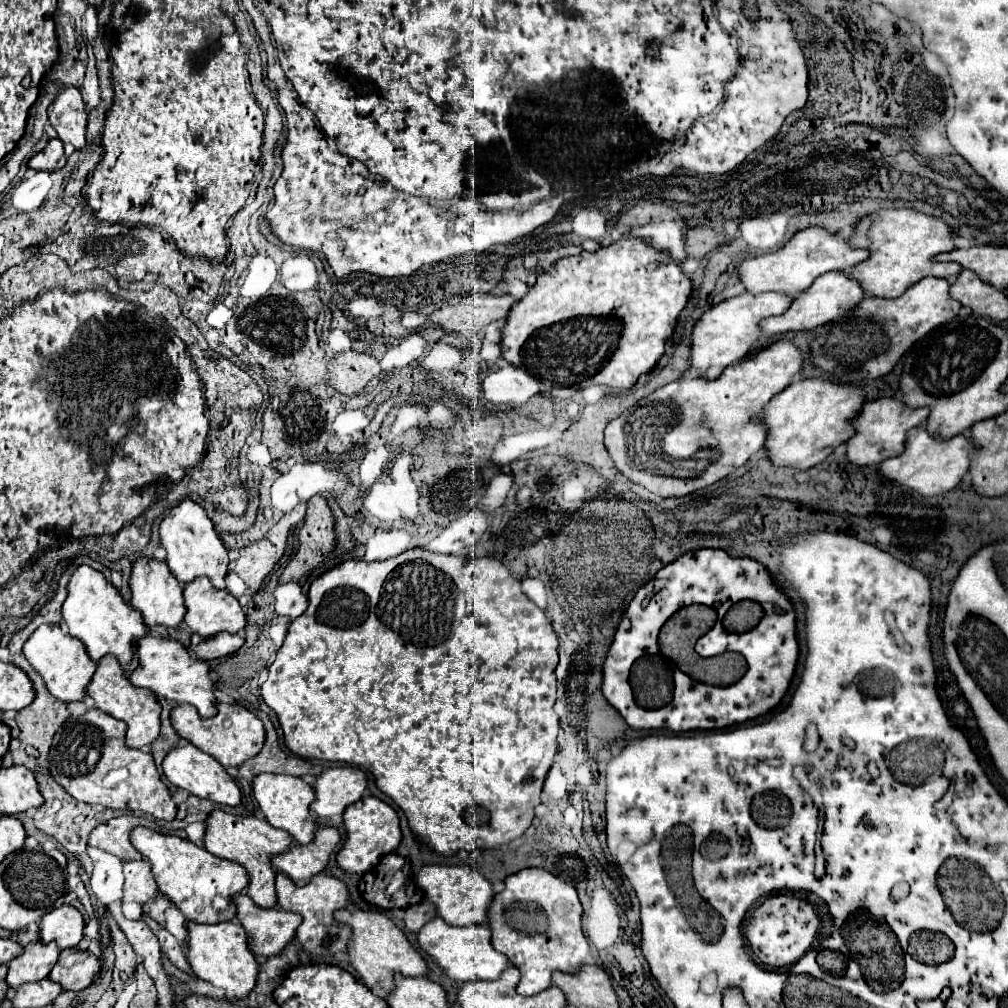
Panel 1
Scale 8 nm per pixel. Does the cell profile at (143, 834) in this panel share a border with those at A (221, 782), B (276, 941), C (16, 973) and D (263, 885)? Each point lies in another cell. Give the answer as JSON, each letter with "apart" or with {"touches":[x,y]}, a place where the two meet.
{"A":"apart","B":{"touches":[235,908]},"C":"apart","D":{"touches":[230,860]}}

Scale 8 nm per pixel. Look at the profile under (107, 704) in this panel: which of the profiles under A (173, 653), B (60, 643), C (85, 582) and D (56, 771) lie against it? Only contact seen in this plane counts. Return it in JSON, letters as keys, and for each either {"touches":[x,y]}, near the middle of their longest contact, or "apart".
{"A":{"touches":[143,687]},"B":{"touches":[91,679]},"C":{"touches":[115,658]},"D":{"touches":[124,730]}}

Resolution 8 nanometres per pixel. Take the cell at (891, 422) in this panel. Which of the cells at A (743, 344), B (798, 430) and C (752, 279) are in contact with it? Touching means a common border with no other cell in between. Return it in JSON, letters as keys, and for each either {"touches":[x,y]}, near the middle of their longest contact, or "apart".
{"A":"apart","B":{"touches":[853,425]},"C":"apart"}

